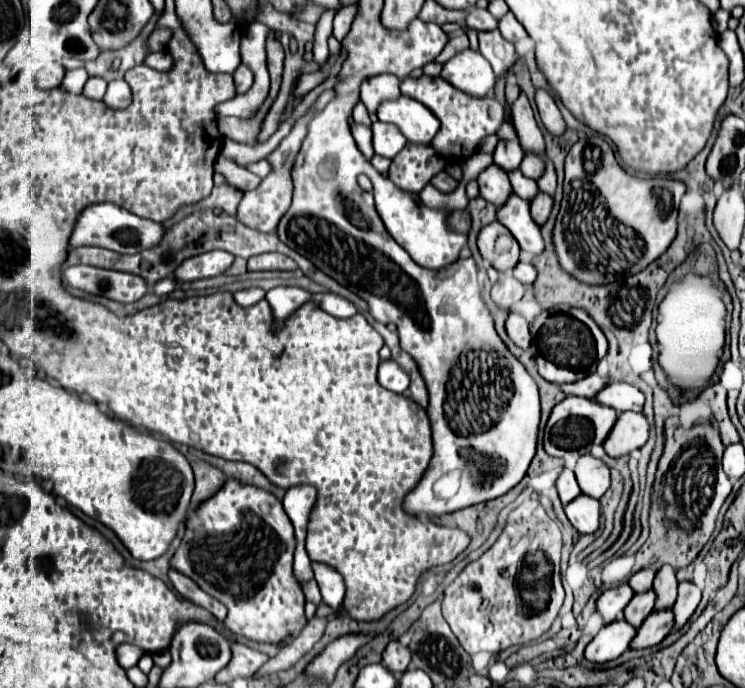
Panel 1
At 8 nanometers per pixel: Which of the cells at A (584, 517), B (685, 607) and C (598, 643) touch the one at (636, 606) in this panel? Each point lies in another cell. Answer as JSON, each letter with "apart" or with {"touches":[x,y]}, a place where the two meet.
{"A":"apart","B":"apart","C":{"touches":[629,623]}}

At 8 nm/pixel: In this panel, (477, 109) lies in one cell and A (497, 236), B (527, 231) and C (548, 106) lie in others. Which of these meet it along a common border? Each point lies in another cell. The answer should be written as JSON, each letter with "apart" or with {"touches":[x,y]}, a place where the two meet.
{"A":"apart","B":"apart","C":"apart"}

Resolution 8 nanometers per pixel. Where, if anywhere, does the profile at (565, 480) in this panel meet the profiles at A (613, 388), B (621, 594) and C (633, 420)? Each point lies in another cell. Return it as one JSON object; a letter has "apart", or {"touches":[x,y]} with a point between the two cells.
{"A":"apart","B":"apart","C":"apart"}

